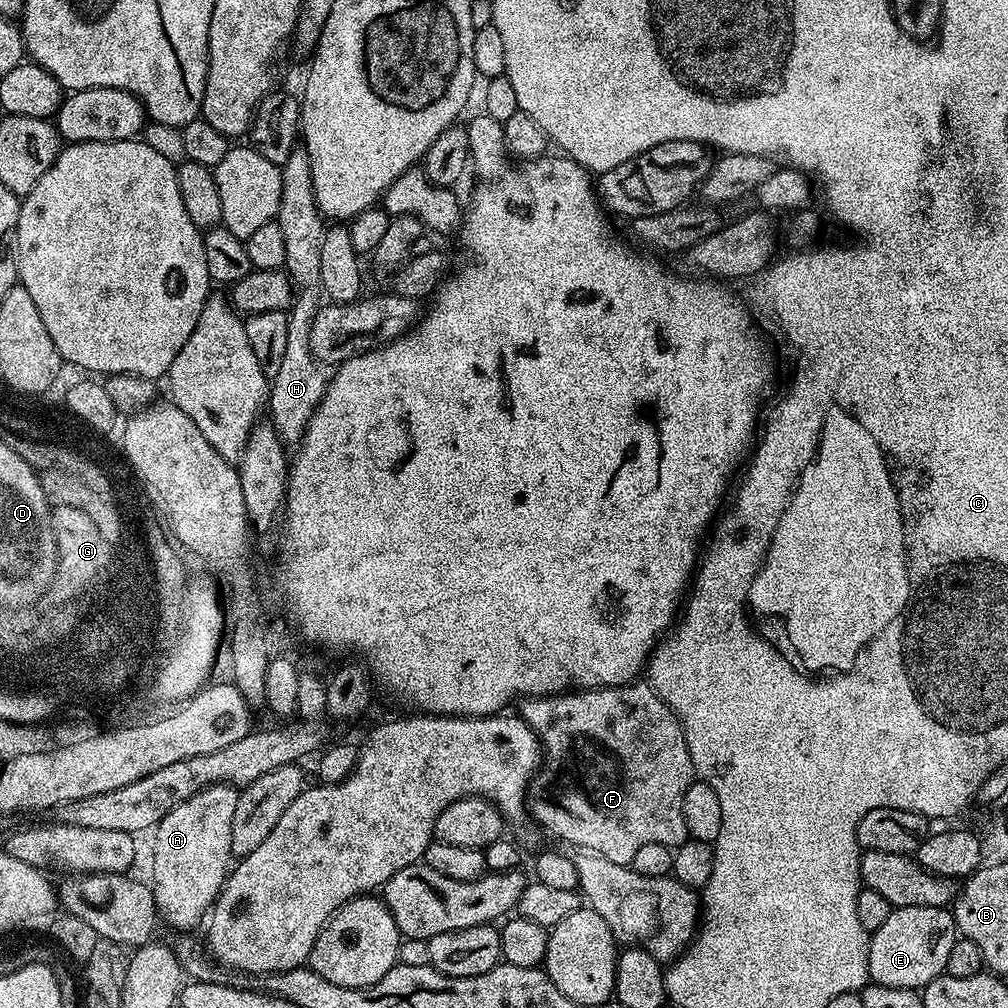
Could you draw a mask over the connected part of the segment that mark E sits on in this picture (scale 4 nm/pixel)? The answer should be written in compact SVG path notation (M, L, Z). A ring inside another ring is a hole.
M934 906L893 908L890 918L886 918L885 924L878 926L878 930L871 933L868 942L869 981L882 986L923 990L930 982L945 975L946 958L950 958L950 946L954 946L956 939L958 939L956 920L948 908L935 908Z

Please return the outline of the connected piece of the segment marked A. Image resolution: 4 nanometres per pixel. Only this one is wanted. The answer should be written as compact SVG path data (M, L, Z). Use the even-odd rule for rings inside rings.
M184 801L154 826L136 830L131 836L134 845L133 863L140 864L142 860L150 862L150 887L154 893L157 913L163 921L165 919L176 928L186 928L200 914L205 915L215 903L226 879L226 864L220 859L224 852L214 850L210 854L204 854L204 850L200 850L202 834L194 826L194 822L200 822L200 818L194 808L196 802L190 806Z

